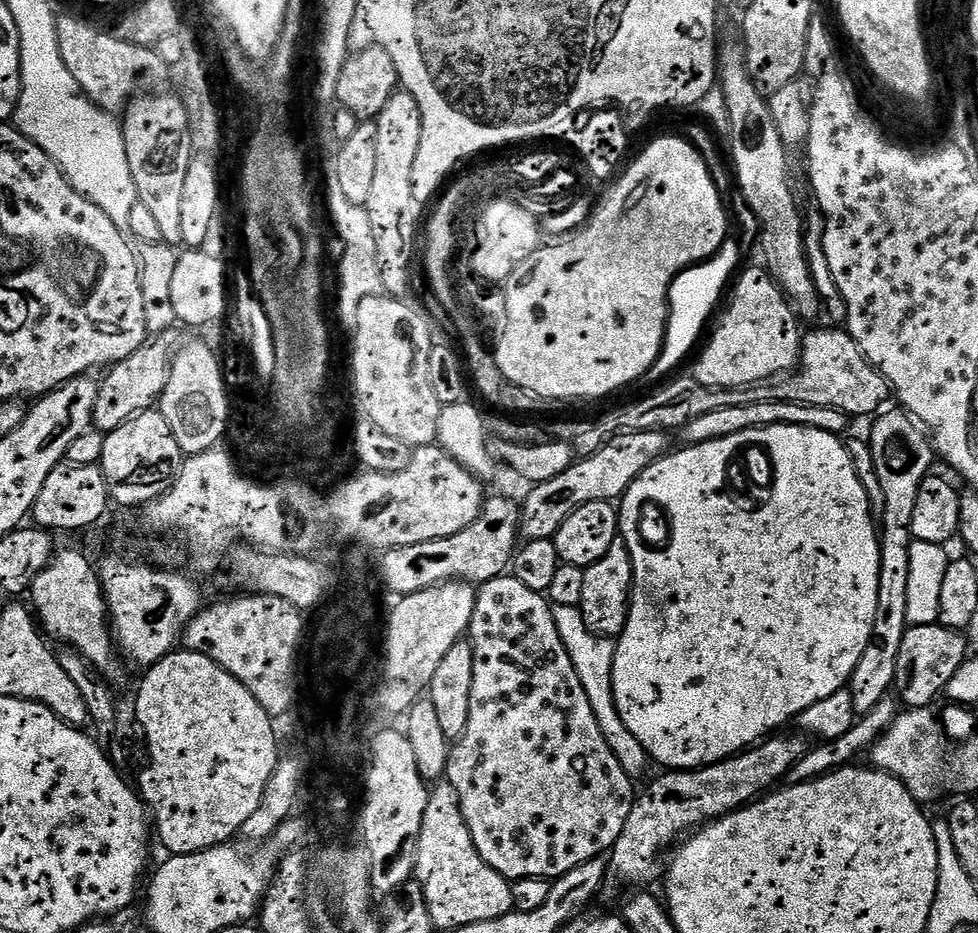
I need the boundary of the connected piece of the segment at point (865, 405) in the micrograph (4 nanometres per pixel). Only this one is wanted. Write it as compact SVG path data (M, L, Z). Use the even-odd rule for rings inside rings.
M843 327L820 328L809 336L807 333L800 346L800 363L784 382L776 392L777 401L803 404L809 408L833 408L849 418L871 417L887 405L884 403L888 396L890 400L886 378L866 359Z

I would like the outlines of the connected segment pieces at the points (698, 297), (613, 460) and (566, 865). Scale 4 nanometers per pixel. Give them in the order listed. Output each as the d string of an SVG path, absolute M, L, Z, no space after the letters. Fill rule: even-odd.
M731 219L724 224L724 237L720 239L720 244L712 248L712 252L704 252L704 256L696 256L696 260L688 260L688 264L680 264L672 276L668 276L668 284L664 284L664 320L660 320L660 337L664 340L660 343L660 349L654 360L648 360L647 379L663 381L667 372L672 372L680 364L680 359L692 348L692 343L700 336L700 331L704 328L704 319L708 316L708 311L716 304L716 299L720 296L720 284L716 279L720 276L720 267L724 264L724 259L728 256L728 251L732 248L732 235L734 224Z
M655 428L641 432L621 432L609 444L602 445L593 456L577 459L558 478L550 478L550 482L542 482L531 489L525 500L522 500L522 515L520 517L520 534L525 541L550 540L557 530L582 506L590 502L616 502L654 461L668 455L667 431Z
M511 574L495 576L492 580L479 585L470 629L470 643L474 654L470 718L466 722L464 735L455 741L454 747L449 751L446 780L454 786L458 794L460 813L464 815L464 821L470 830L478 854L494 871L505 876L509 882L526 878L559 878L587 860L603 857L616 845L626 826L626 818L630 818L634 799L634 791L632 792L634 780L626 774L626 770L622 770L622 762L614 758L614 750L610 750L598 726L596 711L592 708L590 698L576 673L574 662L562 642L562 634L558 634L558 626L554 622L553 605L541 593L530 590L530 586L522 586L522 582L518 582L516 576Z

